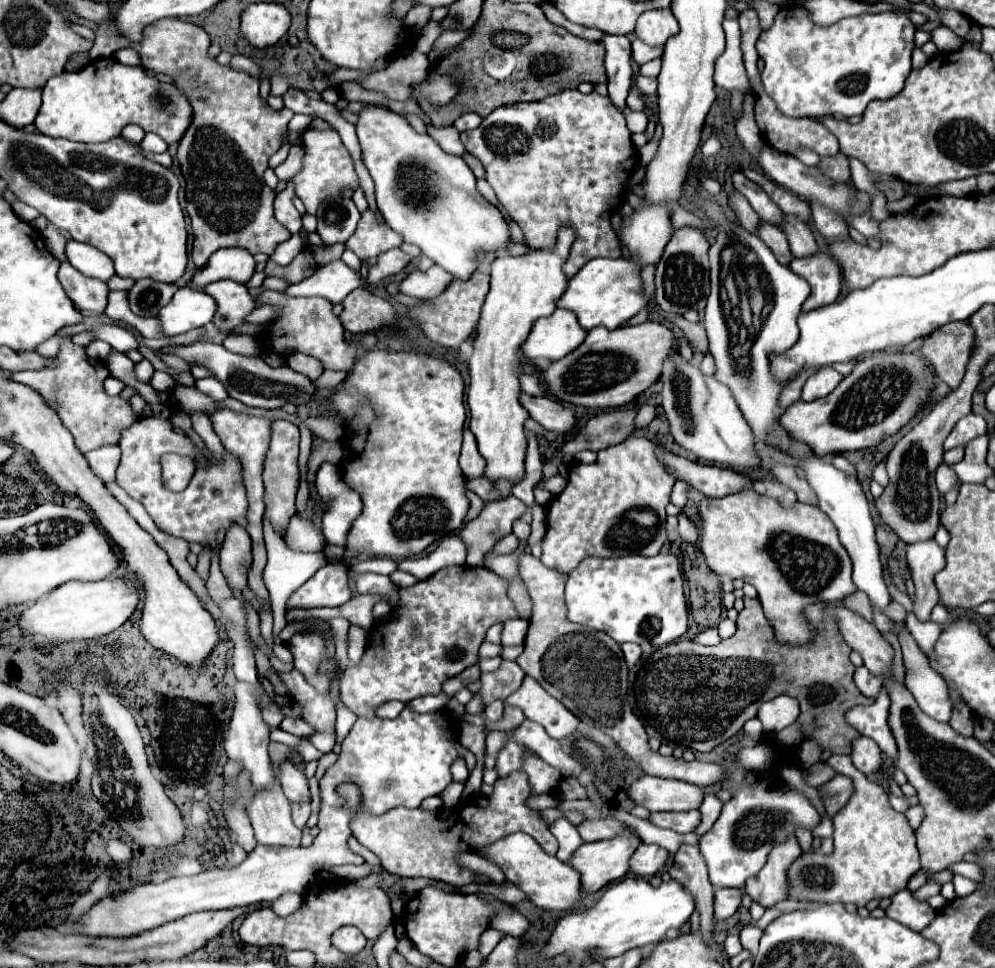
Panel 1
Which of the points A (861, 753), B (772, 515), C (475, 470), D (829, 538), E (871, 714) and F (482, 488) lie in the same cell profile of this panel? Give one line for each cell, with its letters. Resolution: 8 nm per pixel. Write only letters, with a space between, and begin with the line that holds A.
A
B D
C
E
F

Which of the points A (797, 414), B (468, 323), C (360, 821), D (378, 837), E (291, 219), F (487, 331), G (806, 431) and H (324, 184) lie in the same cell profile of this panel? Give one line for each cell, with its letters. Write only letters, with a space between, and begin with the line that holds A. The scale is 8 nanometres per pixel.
A G
B
C D
E
F
H

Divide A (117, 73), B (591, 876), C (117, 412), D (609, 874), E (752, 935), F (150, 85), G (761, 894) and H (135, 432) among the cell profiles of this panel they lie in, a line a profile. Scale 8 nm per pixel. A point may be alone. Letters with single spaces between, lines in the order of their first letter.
A F
B D
C
E
G
H

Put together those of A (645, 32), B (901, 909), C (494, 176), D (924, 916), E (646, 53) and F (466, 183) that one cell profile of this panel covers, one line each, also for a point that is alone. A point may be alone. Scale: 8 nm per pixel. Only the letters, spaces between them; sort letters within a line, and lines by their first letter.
A
B D
C
E
F

